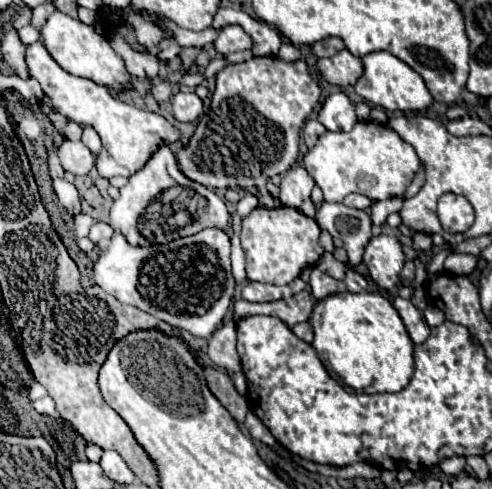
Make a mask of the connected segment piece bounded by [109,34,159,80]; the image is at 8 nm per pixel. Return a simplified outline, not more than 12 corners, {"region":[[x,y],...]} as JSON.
{"region":[[111,36],[113,50],[127,70],[145,80],[159,76],[159,58],[129,48],[121,36]]}

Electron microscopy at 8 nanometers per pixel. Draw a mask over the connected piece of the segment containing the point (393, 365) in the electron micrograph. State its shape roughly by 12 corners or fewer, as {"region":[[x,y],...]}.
{"region":[[377,292],[315,304],[315,344],[353,390],[399,392],[413,342]]}

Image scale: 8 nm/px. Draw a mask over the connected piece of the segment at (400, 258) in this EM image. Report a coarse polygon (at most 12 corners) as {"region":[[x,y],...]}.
{"region":[[371,238],[363,254],[369,278],[393,290],[405,254],[399,240]]}

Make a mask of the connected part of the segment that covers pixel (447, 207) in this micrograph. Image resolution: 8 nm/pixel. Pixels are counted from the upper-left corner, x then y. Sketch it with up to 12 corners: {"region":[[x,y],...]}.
{"region":[[445,193],[437,214],[444,230],[463,233],[473,224],[465,196]]}

